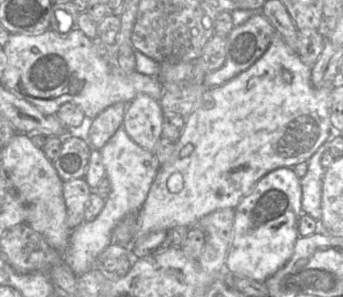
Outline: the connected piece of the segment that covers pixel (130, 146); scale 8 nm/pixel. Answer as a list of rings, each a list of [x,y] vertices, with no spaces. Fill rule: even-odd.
[[[123,126],[99,150],[106,170],[106,177],[111,184],[111,191],[105,199],[100,214],[90,222],[83,222],[71,230],[68,248],[62,253],[63,260],[77,275],[95,267],[99,254],[112,244],[112,233],[117,224],[129,214],[137,214],[145,202],[151,184],[160,164],[154,153],[135,143]]]

